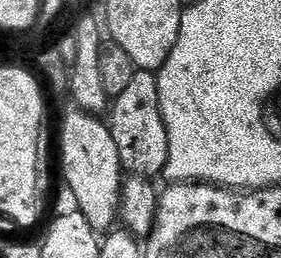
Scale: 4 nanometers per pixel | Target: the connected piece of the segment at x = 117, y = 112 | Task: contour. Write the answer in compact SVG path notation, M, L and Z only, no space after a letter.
M135 72L130 86L125 91L120 91L118 97L113 98L108 109L108 124L112 131L112 139L116 139L116 151L120 151L120 163L127 174L147 179L154 179L157 173L165 174L168 163L168 131L162 118L158 79L153 72Z

